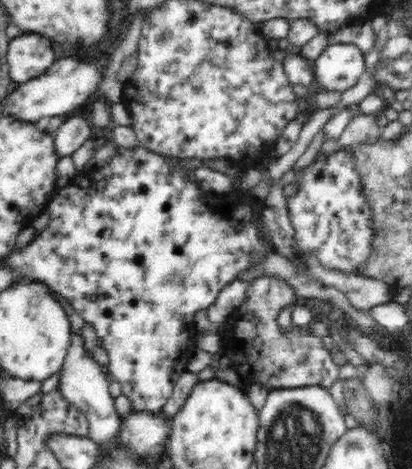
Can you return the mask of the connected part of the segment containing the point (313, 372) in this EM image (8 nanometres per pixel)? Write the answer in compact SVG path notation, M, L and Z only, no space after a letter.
M279 278L255 280L247 290L245 305L219 333L222 338L219 351L231 359L228 367L237 371L248 383L261 384L267 392L305 385L321 385L329 389L340 379L340 366L333 361L331 352L325 349L321 337L313 336L313 328L297 325L281 328L281 324L277 323L279 312L294 304L295 296L294 290Z

